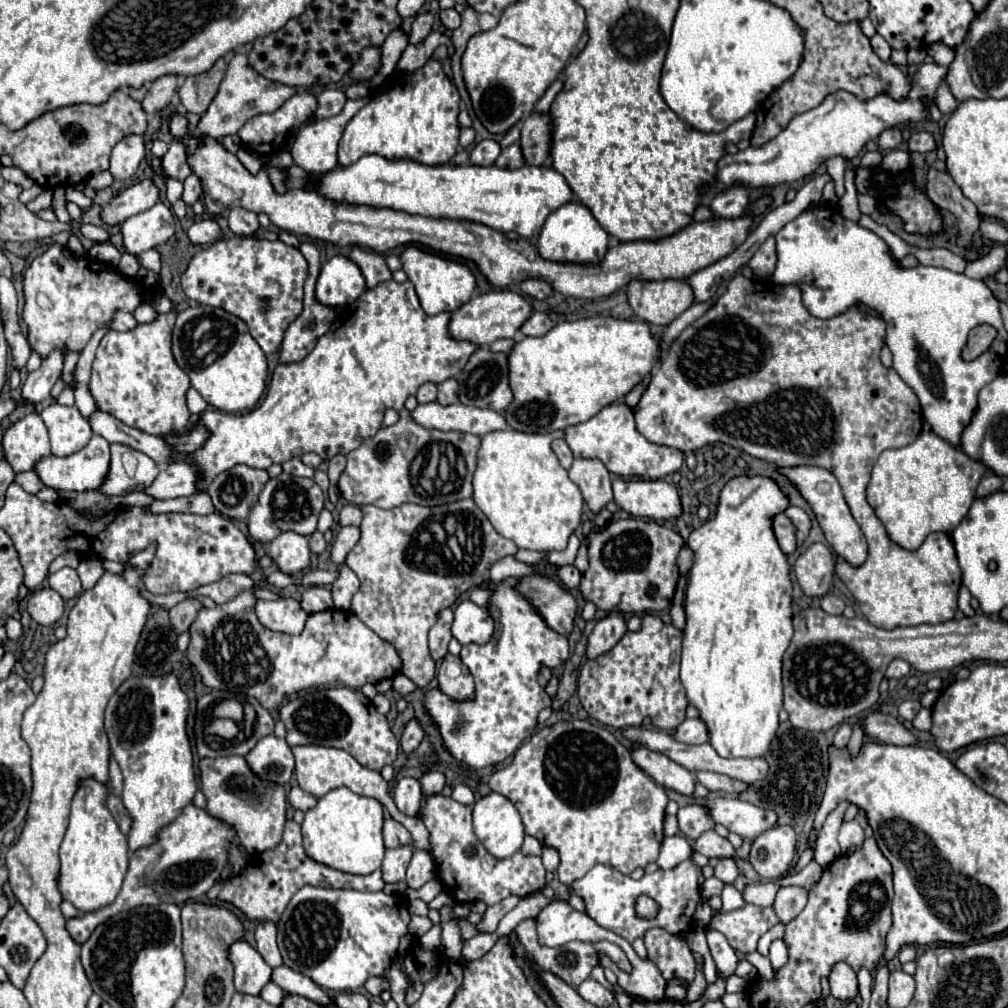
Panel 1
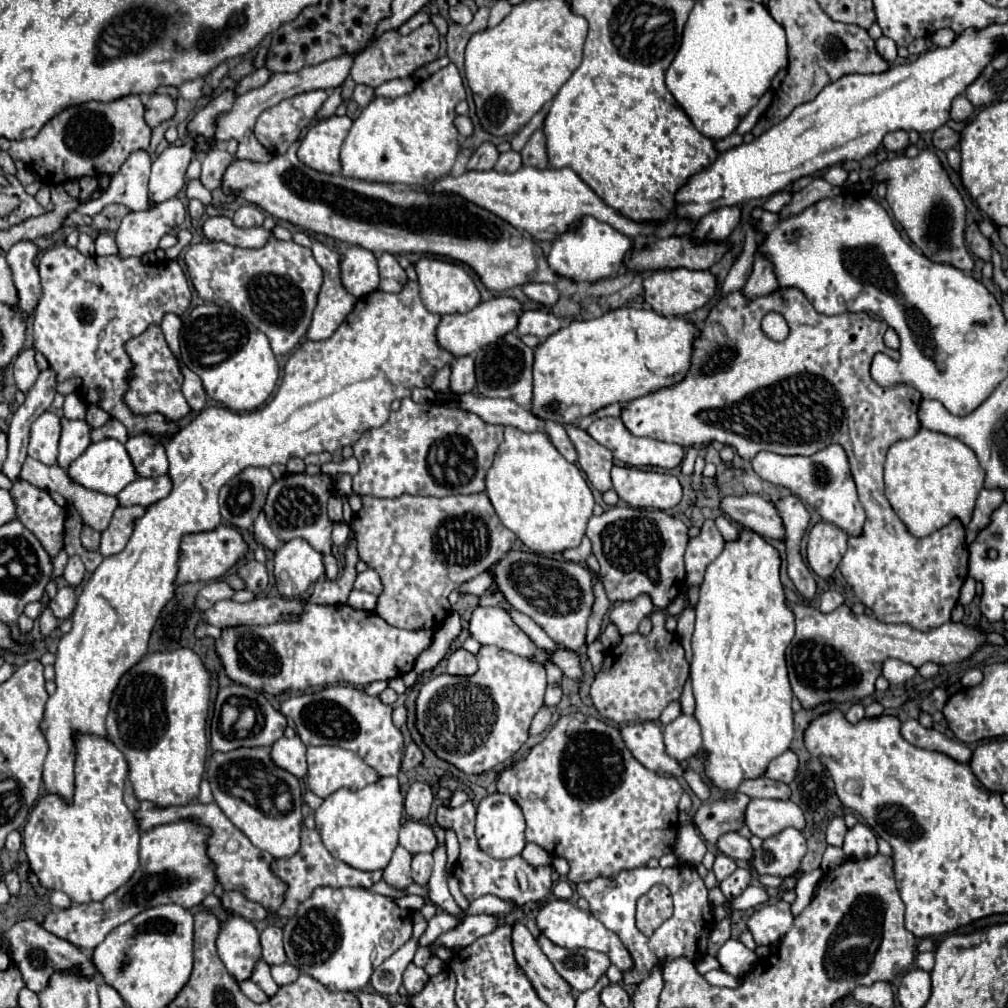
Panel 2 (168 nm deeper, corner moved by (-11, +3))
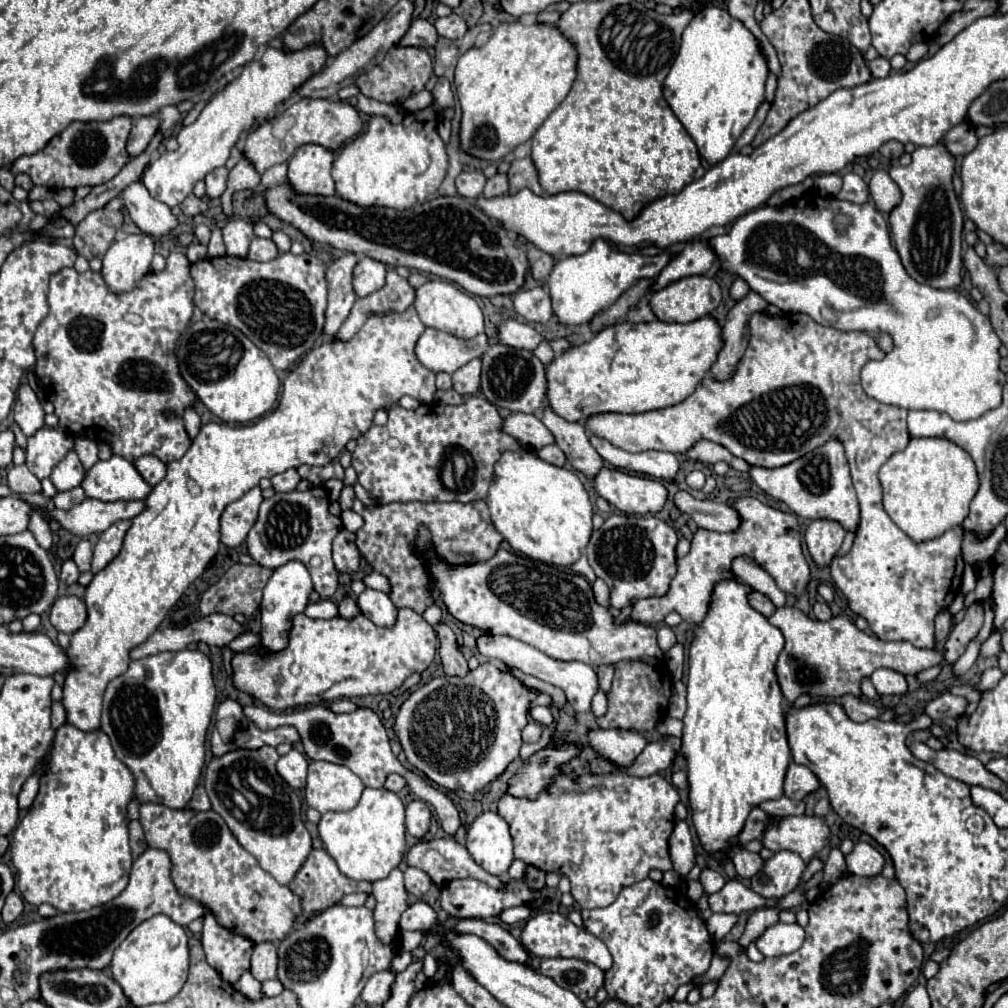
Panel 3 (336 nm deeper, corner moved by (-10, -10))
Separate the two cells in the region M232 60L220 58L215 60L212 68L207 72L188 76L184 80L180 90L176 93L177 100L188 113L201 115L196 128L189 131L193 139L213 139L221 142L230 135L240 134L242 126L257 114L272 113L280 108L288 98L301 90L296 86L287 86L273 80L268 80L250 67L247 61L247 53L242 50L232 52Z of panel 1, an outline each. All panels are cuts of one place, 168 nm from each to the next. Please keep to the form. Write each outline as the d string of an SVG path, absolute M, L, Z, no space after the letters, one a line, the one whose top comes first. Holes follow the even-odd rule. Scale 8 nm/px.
M242 50L232 52L230 57L232 60L227 60L227 70L218 92L208 109L193 128L189 131L193 139L213 139L216 142L221 142L223 138L230 135L240 134L242 126L257 114L272 113L277 108L280 108L288 98L294 96L301 90L296 86L287 86L273 80L268 80L264 76L258 74L254 68L250 67L247 61L247 53Z
M220 58L215 60L215 64L207 72L202 72L202 74L197 74L197 76L186 77L184 84L176 93L177 100L180 96L180 102L184 106L182 110L199 115L204 114L210 102L216 96L226 75L226 70L227 60L226 58Z

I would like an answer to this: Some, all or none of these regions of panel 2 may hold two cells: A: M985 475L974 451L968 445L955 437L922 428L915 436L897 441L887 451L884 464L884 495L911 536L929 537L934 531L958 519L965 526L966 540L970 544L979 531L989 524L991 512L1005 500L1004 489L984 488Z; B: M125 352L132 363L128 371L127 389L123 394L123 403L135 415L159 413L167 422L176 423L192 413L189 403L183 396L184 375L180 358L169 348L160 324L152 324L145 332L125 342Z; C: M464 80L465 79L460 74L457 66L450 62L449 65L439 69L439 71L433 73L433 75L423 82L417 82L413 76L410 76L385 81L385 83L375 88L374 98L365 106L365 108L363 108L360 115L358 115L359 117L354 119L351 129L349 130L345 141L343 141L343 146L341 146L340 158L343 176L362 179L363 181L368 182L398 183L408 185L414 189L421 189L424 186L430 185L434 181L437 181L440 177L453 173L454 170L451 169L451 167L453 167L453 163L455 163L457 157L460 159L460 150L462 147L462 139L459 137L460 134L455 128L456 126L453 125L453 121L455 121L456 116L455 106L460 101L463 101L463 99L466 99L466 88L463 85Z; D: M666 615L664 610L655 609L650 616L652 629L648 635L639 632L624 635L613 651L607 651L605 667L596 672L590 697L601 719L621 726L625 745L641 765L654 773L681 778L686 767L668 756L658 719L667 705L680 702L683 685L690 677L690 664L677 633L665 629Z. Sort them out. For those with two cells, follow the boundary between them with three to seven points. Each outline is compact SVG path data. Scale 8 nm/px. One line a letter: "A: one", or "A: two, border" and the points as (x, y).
A: two, border (983, 487), (976, 497), (972, 516), (966, 526)
B: one
C: two, border (417, 82), (406, 94), (396, 97), (376, 96), (374, 98)
D: two, border (657, 723), (647, 720), (620, 725)

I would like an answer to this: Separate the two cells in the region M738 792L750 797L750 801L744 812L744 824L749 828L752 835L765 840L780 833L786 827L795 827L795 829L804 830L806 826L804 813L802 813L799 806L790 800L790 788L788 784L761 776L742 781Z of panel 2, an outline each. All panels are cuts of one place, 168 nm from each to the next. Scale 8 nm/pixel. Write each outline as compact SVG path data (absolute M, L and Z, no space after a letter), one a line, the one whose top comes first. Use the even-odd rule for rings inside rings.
M764 776L742 781L738 792L744 793L750 798L790 800L788 784L773 781L773 779Z
M750 798L744 812L744 824L752 835L765 840L786 827L803 831L806 819L800 807L791 800Z

